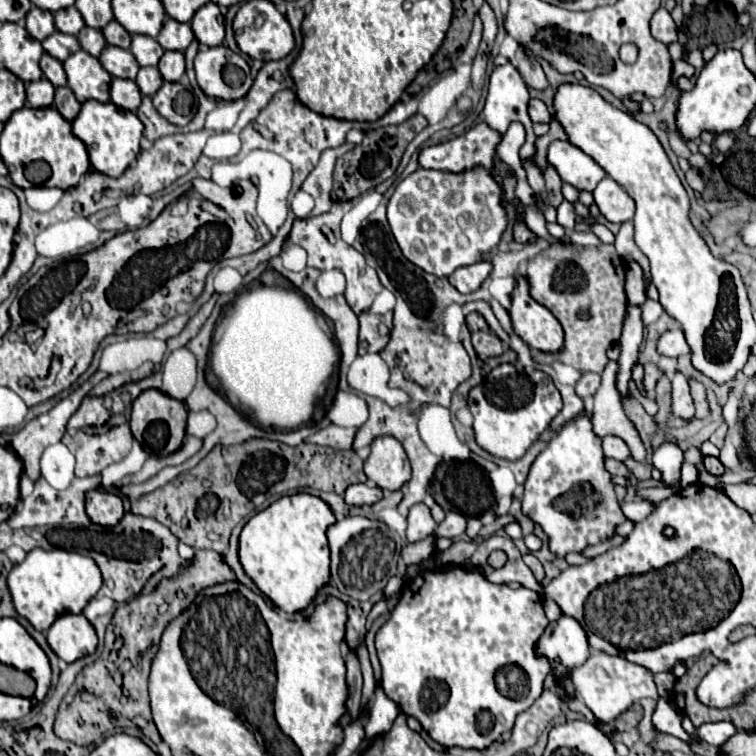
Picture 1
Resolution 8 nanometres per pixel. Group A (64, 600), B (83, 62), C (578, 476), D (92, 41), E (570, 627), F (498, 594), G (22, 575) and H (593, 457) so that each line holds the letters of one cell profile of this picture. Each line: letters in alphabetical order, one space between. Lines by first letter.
A G
B
C H
D
E
F

